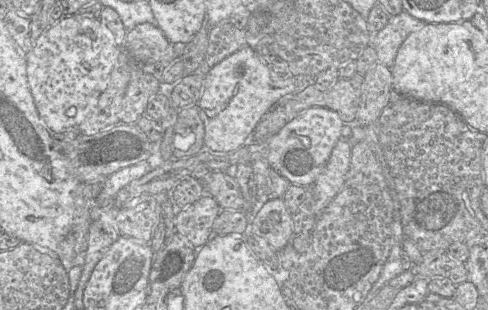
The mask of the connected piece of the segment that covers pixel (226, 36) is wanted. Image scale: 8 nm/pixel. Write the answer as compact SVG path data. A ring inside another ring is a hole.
M229 20L211 26L205 63L213 67L247 45L247 30L237 28Z

